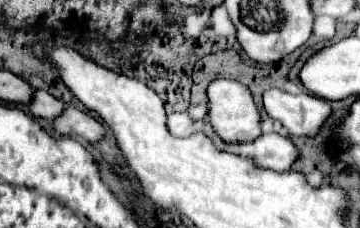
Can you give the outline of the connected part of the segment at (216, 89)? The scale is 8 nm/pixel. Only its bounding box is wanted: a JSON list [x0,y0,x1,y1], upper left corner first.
[207,78,261,142]

